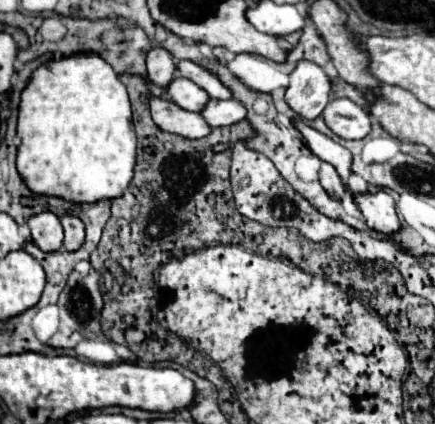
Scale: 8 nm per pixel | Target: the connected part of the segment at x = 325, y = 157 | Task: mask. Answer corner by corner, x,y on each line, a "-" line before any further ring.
296,117
292,123
294,123
294,127
300,131
300,135
302,135
302,139
304,139
304,145
306,145
318,159
334,165
334,169
338,171
344,187
348,189
348,177
350,177
350,173
352,173
352,153
350,153
346,147
342,147
342,145
338,145
336,141
332,141
330,137
326,137
326,135
322,135
320,131
312,129
310,125
306,125
300,117

